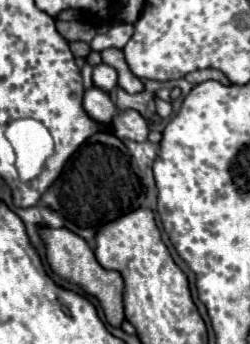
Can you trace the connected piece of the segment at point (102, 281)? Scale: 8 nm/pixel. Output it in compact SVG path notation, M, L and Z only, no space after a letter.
M43 228L41 236L45 240L47 260L49 260L51 268L53 268L53 272L57 272L61 278L65 278L65 280L69 280L73 284L79 284L87 294L93 294L101 302L107 322L113 328L119 328L121 322L125 320L125 312L123 312L123 288L125 286L123 286L121 274L115 272L115 270L105 270L95 260L95 254L89 248L89 244L81 236L73 234L71 230L65 230L65 228Z

